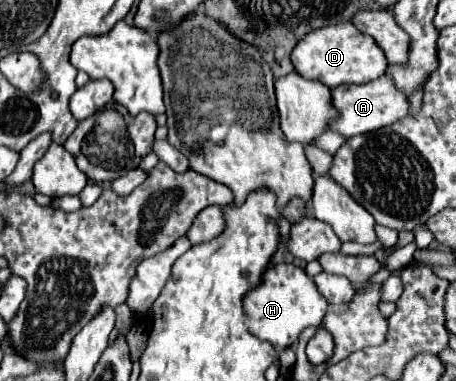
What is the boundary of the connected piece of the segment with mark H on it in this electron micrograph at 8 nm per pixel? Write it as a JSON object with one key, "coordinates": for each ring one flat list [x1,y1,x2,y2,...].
{"coordinates":[[277,264,269,266,263,284,245,296,245,310,249,316,249,330,257,338,271,342,277,350,285,350,299,340,299,334,307,326,321,324,323,314,327,312,327,300,319,294,315,282,305,274,305,270,295,264]]}

